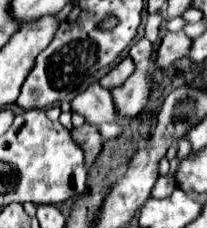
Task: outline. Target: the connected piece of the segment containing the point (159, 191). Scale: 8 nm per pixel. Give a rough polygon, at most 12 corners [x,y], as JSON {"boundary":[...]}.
{"boundary":[[173,176],[155,182],[153,198],[167,198],[177,188]]}

